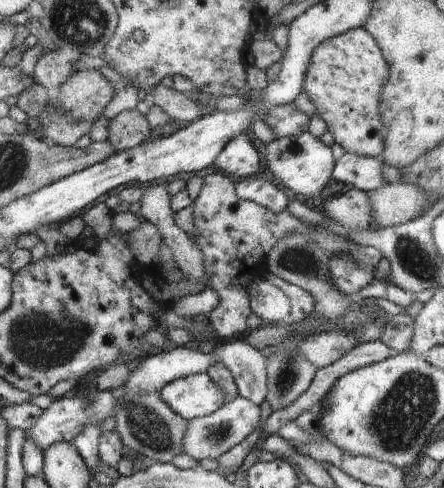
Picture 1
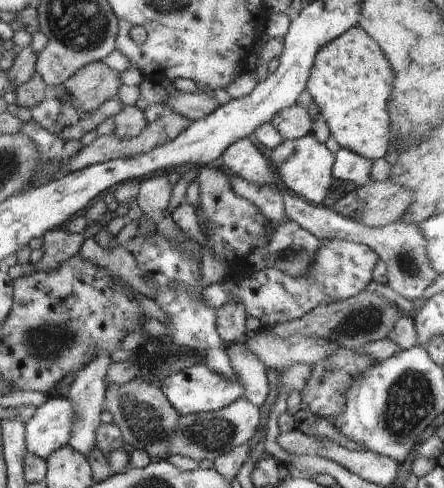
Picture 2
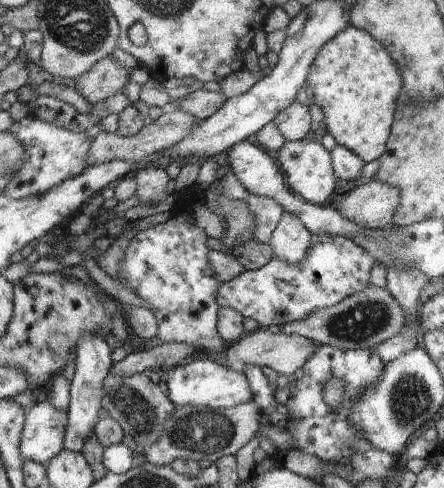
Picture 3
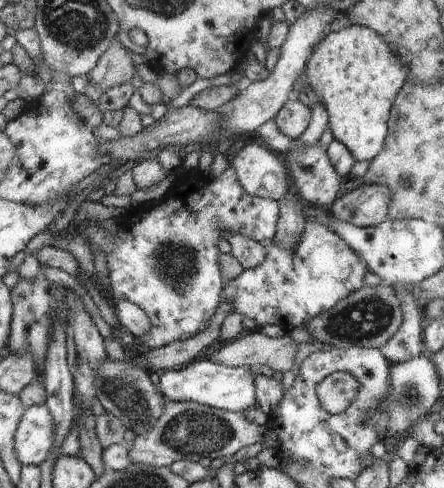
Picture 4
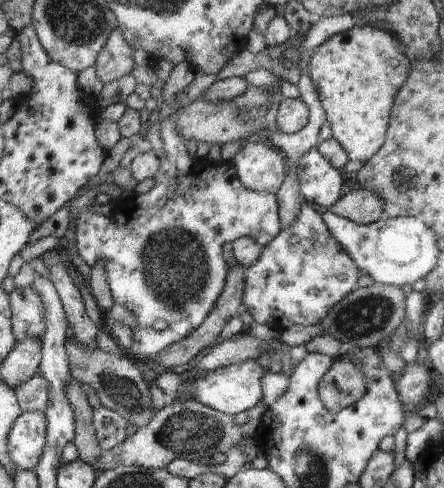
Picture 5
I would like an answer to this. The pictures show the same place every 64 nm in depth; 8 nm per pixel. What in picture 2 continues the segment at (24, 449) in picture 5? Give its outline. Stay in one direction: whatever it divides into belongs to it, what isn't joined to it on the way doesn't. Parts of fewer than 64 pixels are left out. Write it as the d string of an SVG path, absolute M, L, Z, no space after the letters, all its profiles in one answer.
M47 396L41 406L35 406L31 418L25 422L23 448L25 454L49 460L53 452L65 446L71 428L71 406L63 396Z

